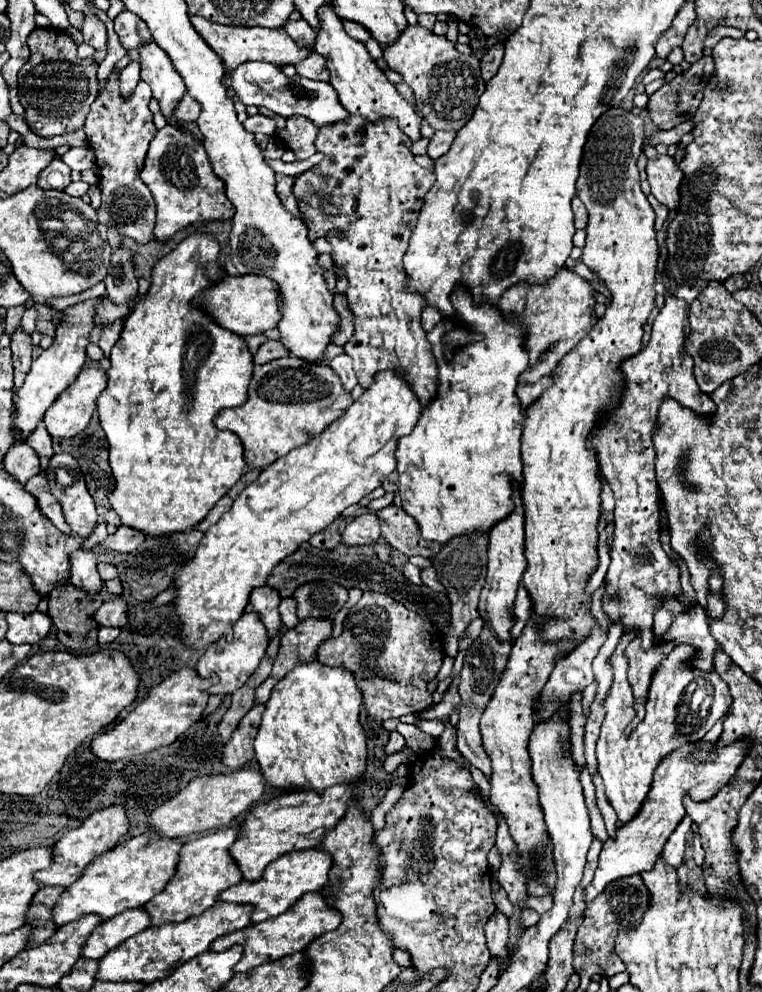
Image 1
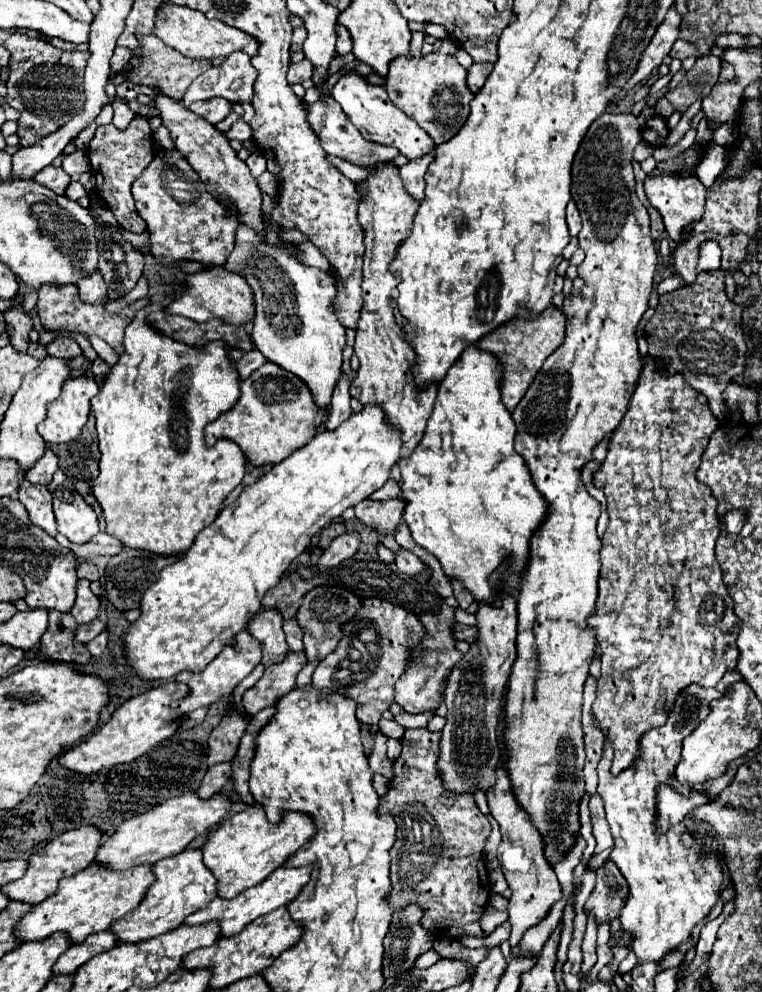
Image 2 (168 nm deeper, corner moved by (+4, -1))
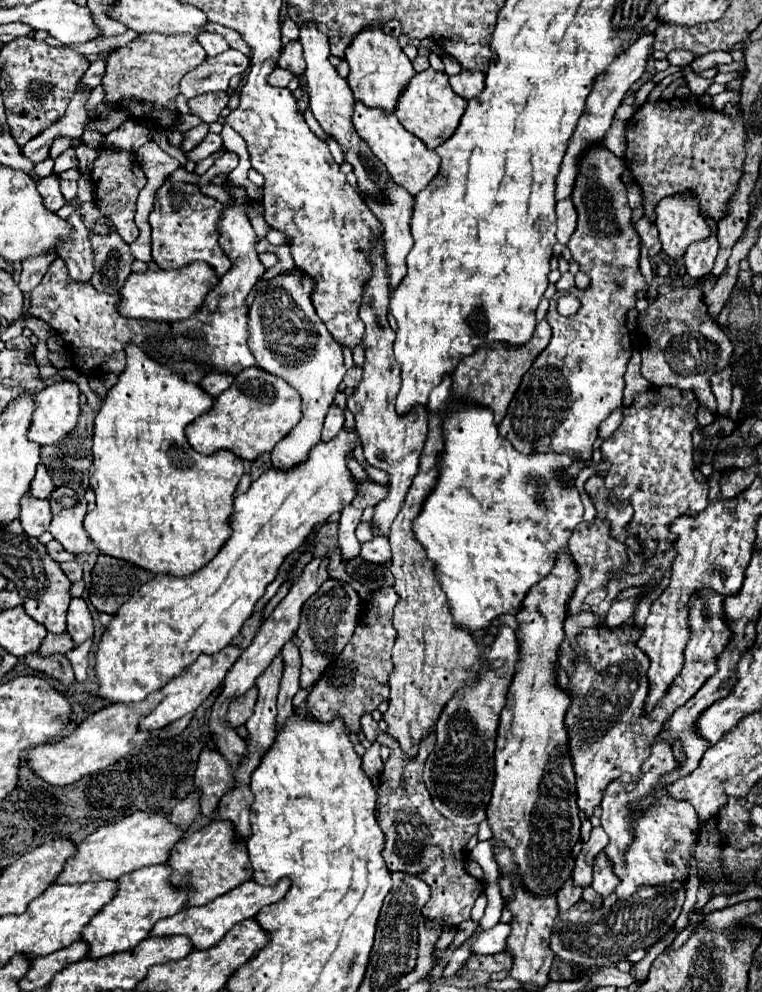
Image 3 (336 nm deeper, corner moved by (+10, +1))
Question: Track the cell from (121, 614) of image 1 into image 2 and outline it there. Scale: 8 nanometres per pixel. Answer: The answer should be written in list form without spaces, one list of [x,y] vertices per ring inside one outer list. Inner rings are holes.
[[[98,620],[98,622],[94,622],[94,624],[88,624],[88,626],[80,626],[80,628],[76,628],[76,638],[78,638],[78,642],[88,644],[88,642],[94,640],[104,628],[106,628],[106,624],[104,624],[102,620]]]

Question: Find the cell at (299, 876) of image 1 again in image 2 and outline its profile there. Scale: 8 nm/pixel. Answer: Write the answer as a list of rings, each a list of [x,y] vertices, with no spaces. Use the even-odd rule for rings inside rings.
[[[302,866],[302,868],[278,868],[276,872],[272,872],[264,882],[260,882],[254,888],[248,888],[244,892],[240,892],[236,898],[232,900],[222,900],[222,898],[214,898],[206,908],[190,914],[184,924],[186,926],[196,926],[196,924],[208,924],[208,922],[218,922],[220,926],[220,934],[222,936],[234,936],[238,932],[242,932],[242,928],[246,924],[250,924],[252,920],[280,908],[286,906],[288,902],[292,902],[298,892],[306,886],[306,882],[310,880],[310,868]]]

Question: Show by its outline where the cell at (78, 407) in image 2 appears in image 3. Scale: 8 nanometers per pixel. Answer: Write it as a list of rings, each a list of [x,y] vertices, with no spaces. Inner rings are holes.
[[[70,380],[56,382],[38,392],[28,440],[38,442],[40,446],[48,446],[64,438],[78,422],[78,398],[80,388],[76,382]]]

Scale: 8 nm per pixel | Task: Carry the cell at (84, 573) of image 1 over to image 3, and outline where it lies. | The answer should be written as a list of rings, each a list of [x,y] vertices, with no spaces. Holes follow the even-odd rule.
[[[72,598],[70,608],[68,608],[68,632],[74,640],[74,646],[82,644],[84,640],[92,638],[94,634],[94,624],[92,624],[92,614],[84,598]]]

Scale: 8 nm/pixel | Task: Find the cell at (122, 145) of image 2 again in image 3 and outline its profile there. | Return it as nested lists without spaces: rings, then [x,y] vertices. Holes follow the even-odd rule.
[[[100,150],[94,162],[94,170],[90,172],[94,184],[96,184],[96,206],[100,212],[112,220],[118,234],[124,238],[124,242],[132,244],[138,238],[138,226],[134,224],[134,212],[136,212],[136,198],[138,192],[146,186],[146,176],[132,152],[122,150]]]

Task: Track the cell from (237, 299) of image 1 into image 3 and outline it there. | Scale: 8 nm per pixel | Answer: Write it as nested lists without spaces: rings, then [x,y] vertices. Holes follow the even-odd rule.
[[[192,262],[180,270],[158,270],[130,274],[130,280],[122,286],[122,302],[118,312],[130,318],[146,318],[156,322],[176,322],[192,318],[204,304],[206,296],[220,284],[220,276],[206,262]]]

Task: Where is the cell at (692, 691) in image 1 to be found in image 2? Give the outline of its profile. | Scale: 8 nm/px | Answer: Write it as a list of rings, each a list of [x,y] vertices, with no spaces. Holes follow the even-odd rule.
[[[698,684],[688,686],[686,690],[680,692],[678,702],[670,710],[668,724],[664,724],[660,728],[652,728],[650,732],[646,732],[642,736],[640,760],[636,762],[636,766],[620,772],[618,776],[612,776],[610,774],[610,764],[612,764],[612,746],[610,744],[604,748],[602,760],[598,764],[598,776],[600,776],[598,794],[604,800],[606,818],[608,818],[610,830],[614,834],[614,848],[610,852],[610,860],[620,868],[620,872],[624,874],[624,878],[628,882],[628,898],[620,912],[620,922],[622,922],[622,928],[634,936],[632,950],[636,952],[638,964],[658,962],[672,948],[686,942],[692,936],[692,928],[710,914],[710,910],[714,908],[714,904],[718,902],[718,896],[720,896],[720,884],[722,884],[720,854],[718,854],[718,842],[710,832],[694,832],[684,822],[680,822],[680,824],[672,824],[668,828],[668,832],[662,836],[654,834],[656,832],[656,816],[658,816],[656,786],[666,784],[666,786],[672,786],[674,790],[680,790],[682,794],[688,794],[688,786],[680,784],[674,778],[672,770],[676,768],[676,762],[680,760],[682,740],[708,716],[710,702],[716,698],[720,698],[720,692],[714,688],[708,690],[708,688],[700,688]]]

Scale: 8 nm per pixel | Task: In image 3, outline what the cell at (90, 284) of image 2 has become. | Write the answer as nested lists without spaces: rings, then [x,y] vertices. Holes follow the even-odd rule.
[[[76,210],[68,220],[74,224],[74,232],[60,240],[56,254],[66,262],[70,276],[76,282],[90,282],[90,276],[94,274],[94,252],[88,240],[88,230],[80,218],[80,210]]]

